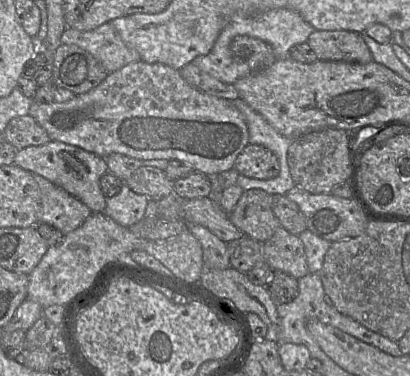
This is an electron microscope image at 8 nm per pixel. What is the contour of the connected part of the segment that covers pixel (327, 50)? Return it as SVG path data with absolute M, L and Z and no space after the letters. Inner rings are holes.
M315 30L308 38L318 60L366 64L373 61L362 34L348 30Z

